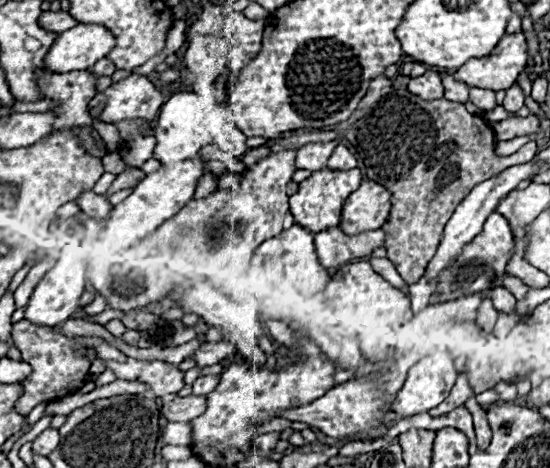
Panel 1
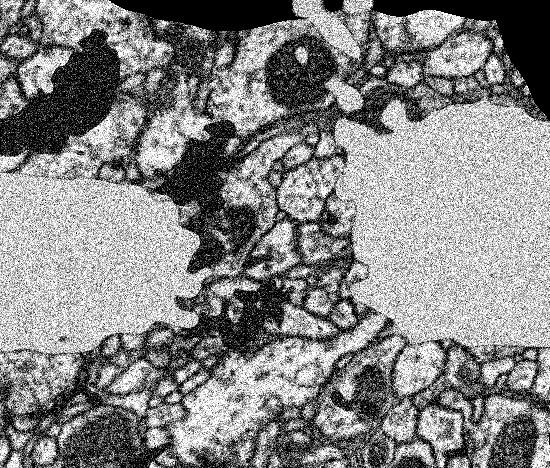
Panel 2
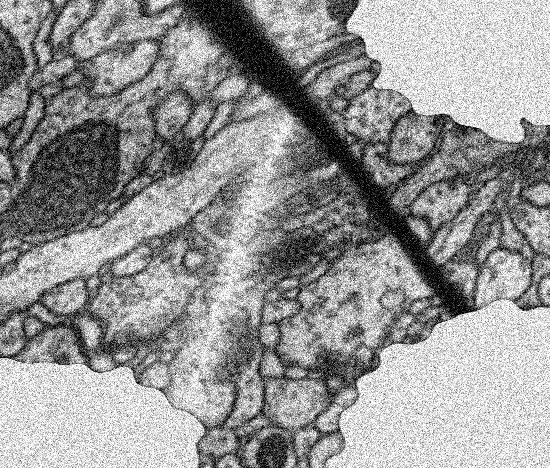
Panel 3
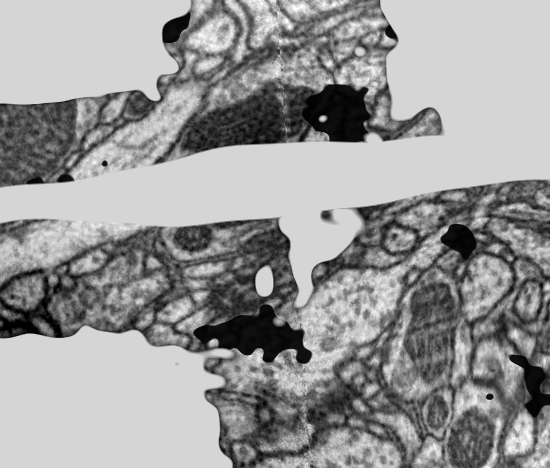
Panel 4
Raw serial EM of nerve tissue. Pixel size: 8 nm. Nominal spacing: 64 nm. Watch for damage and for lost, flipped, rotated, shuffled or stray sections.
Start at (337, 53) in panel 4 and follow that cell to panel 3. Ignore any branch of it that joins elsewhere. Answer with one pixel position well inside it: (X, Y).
(359, 83)

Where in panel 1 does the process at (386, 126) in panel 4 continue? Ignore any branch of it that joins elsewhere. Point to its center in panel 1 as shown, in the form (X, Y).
(367, 209)

